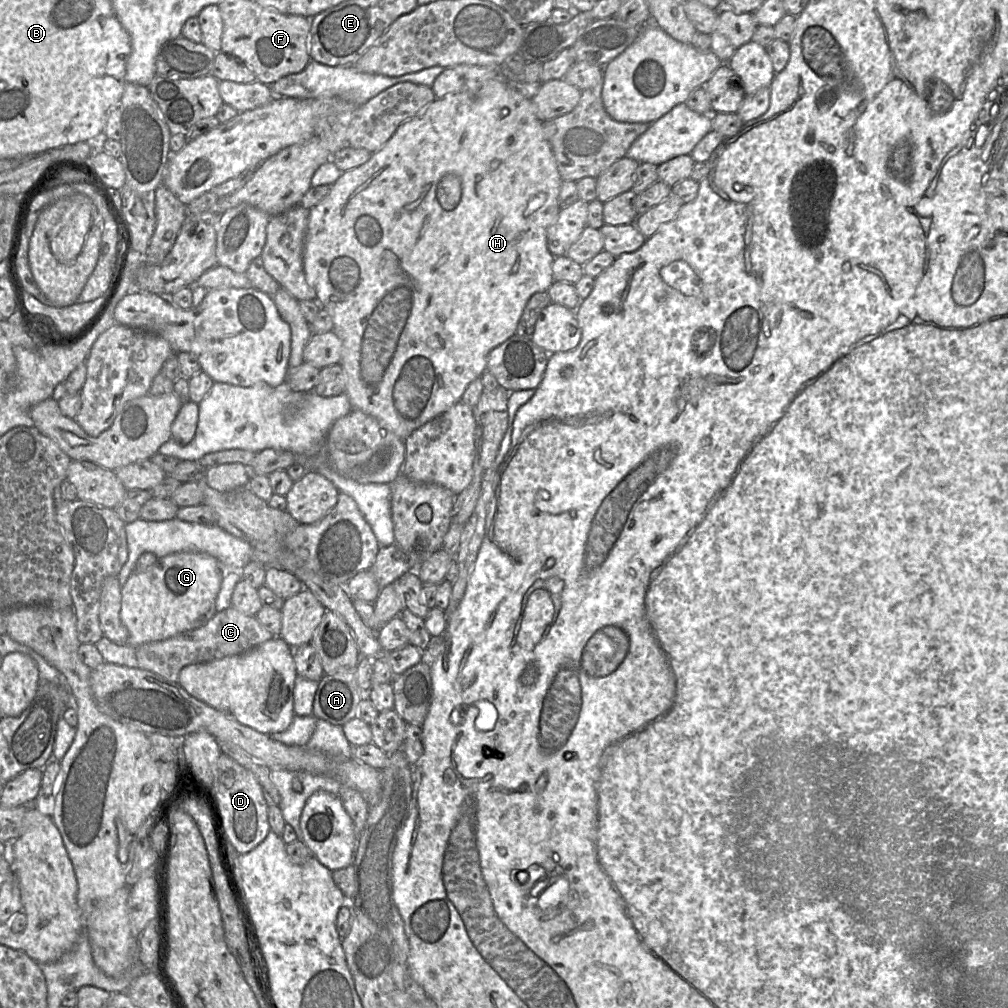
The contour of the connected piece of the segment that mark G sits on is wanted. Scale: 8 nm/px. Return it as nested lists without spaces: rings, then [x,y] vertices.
[[[180,552],[170,554],[166,557],[159,558],[157,563],[145,572],[133,573],[122,587],[122,603],[120,611],[121,621],[129,631],[128,645],[137,648],[145,643],[167,640],[179,634],[195,630],[207,624],[209,620],[212,619],[217,613],[216,599],[220,592],[222,581],[223,578],[221,577],[221,572],[219,570],[218,560],[215,557],[204,553]]]

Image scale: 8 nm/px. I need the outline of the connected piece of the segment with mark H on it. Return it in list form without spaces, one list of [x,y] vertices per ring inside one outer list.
[[[498,76],[486,81],[477,92],[460,92],[447,94],[443,98],[436,98],[421,113],[401,124],[391,139],[378,151],[372,153],[371,158],[364,164],[343,172],[338,180],[331,186],[330,192],[317,205],[312,207],[309,214],[307,234],[304,243],[303,266],[307,283],[315,290],[316,299],[320,309],[325,309],[333,320],[333,332],[342,342],[342,356],[339,364],[342,366],[346,377],[345,394],[351,408],[359,410],[377,419],[388,430],[393,431],[399,438],[406,440],[416,429],[432,419],[438,417],[451,406],[460,401],[466,387],[487,370],[487,357],[489,352],[508,338],[516,334],[517,324],[530,297],[537,293],[547,291],[554,282],[552,264],[555,257],[548,249],[547,229],[556,220],[561,208],[559,193],[563,179],[557,168],[556,160],[549,143],[544,137],[542,121],[537,117],[535,107],[529,95],[509,84]]]

